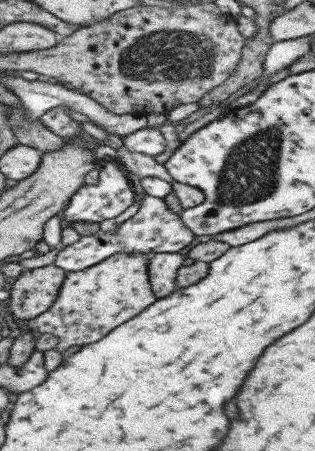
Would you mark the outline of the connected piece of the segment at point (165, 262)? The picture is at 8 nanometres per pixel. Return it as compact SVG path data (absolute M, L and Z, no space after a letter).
M152 253L150 257L150 280L155 295L162 299L178 290L178 272L186 258L179 253Z

